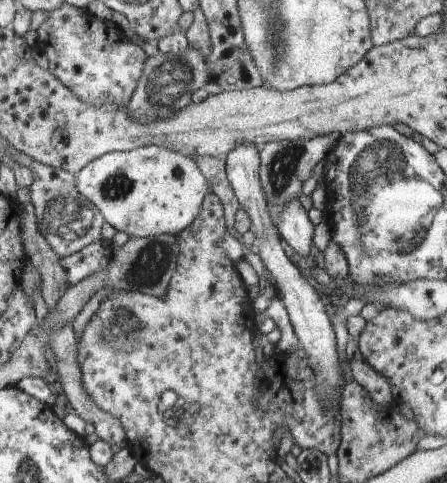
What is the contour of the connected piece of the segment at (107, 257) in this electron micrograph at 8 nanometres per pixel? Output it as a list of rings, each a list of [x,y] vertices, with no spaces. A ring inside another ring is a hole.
[[[100,241],[100,243],[94,243],[82,249],[75,255],[61,258],[60,265],[66,271],[68,287],[92,277],[94,273],[100,273],[102,269],[106,269],[111,262],[113,253],[114,251],[107,242]]]

